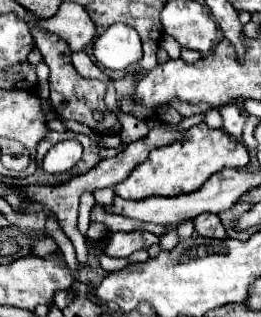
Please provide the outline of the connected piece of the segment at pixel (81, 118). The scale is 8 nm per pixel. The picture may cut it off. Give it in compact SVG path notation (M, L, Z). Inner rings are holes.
M28 21L28 27L30 27L30 33L34 37L36 47L40 49L40 53L44 57L44 63L50 67L50 103L54 105L58 115L64 117L64 119L74 119L78 123L84 123L84 125L88 125L94 131L116 129L114 133L120 133L120 123L118 123L116 115L112 111L108 111L106 105L104 105L106 85L102 81L84 79L84 77L80 77L76 73L76 69L72 67L72 59L70 59L72 51L68 47L68 43L62 41L58 35L50 33L48 29L44 29L44 27L40 27L38 23L32 23L32 21ZM94 111L100 111L104 115L102 121L94 119Z

